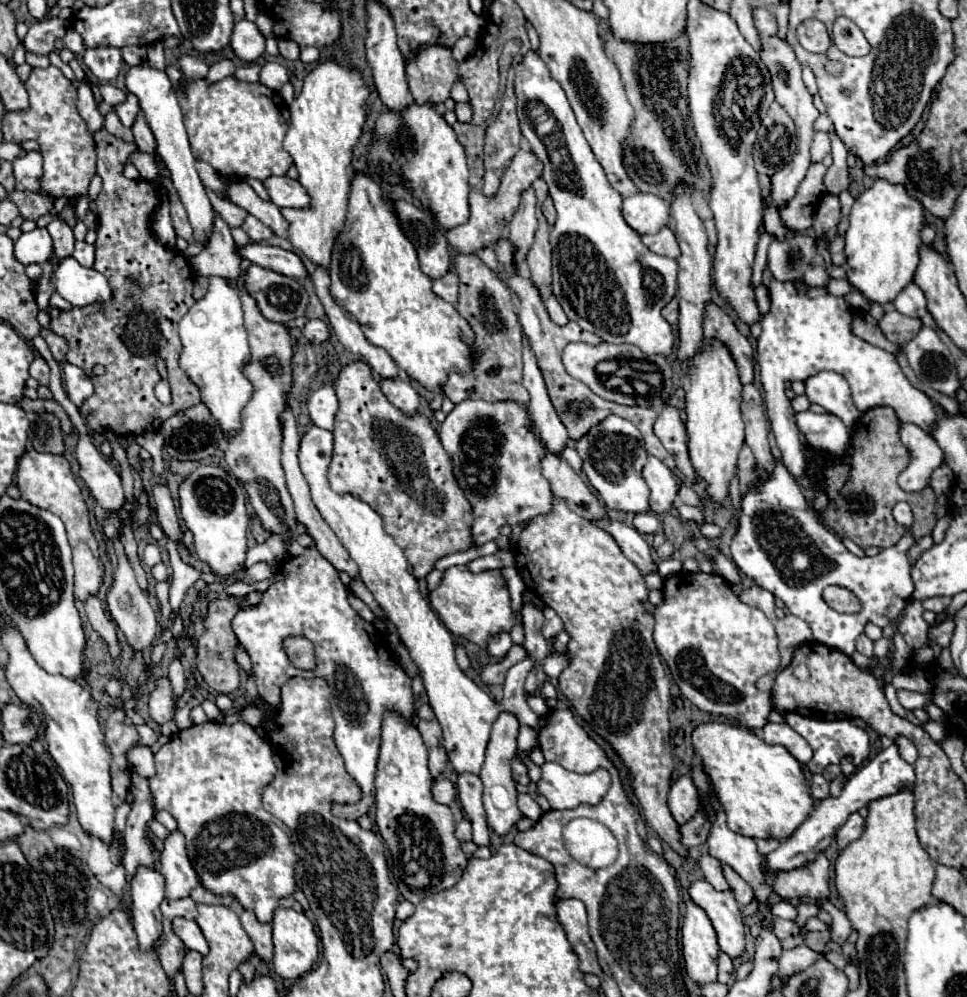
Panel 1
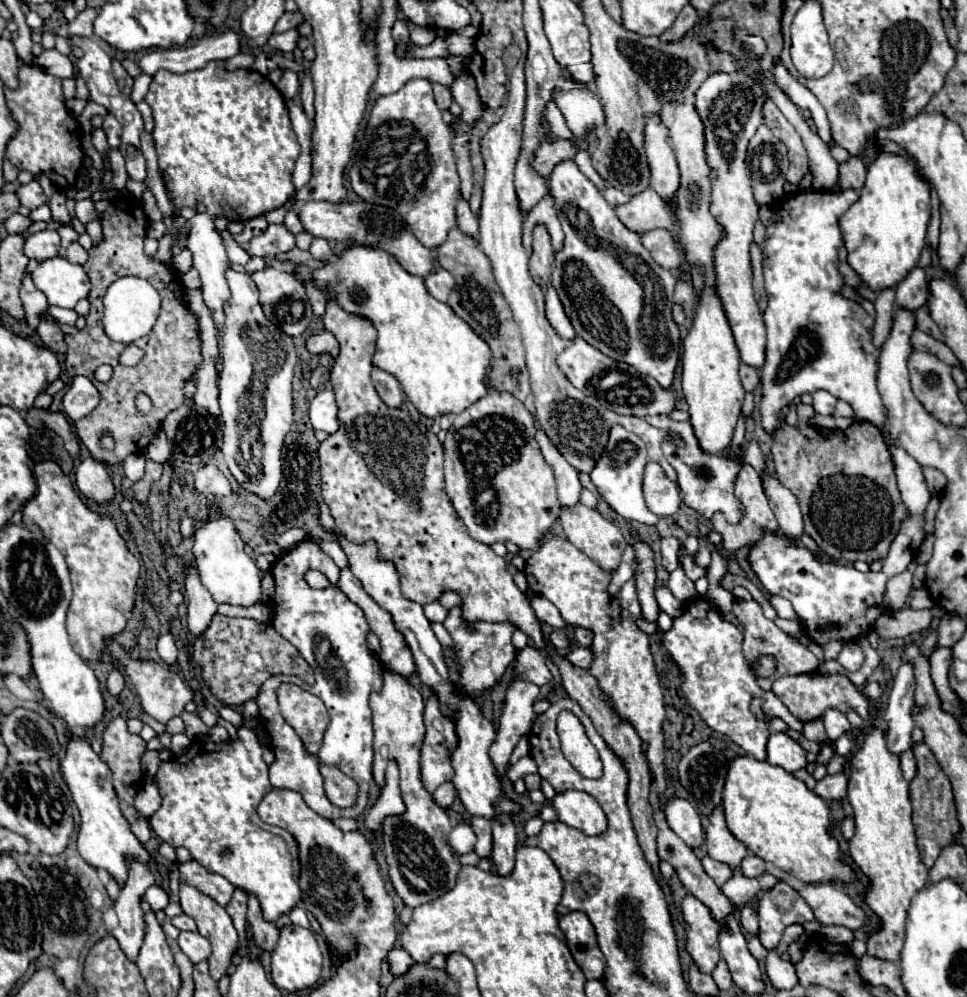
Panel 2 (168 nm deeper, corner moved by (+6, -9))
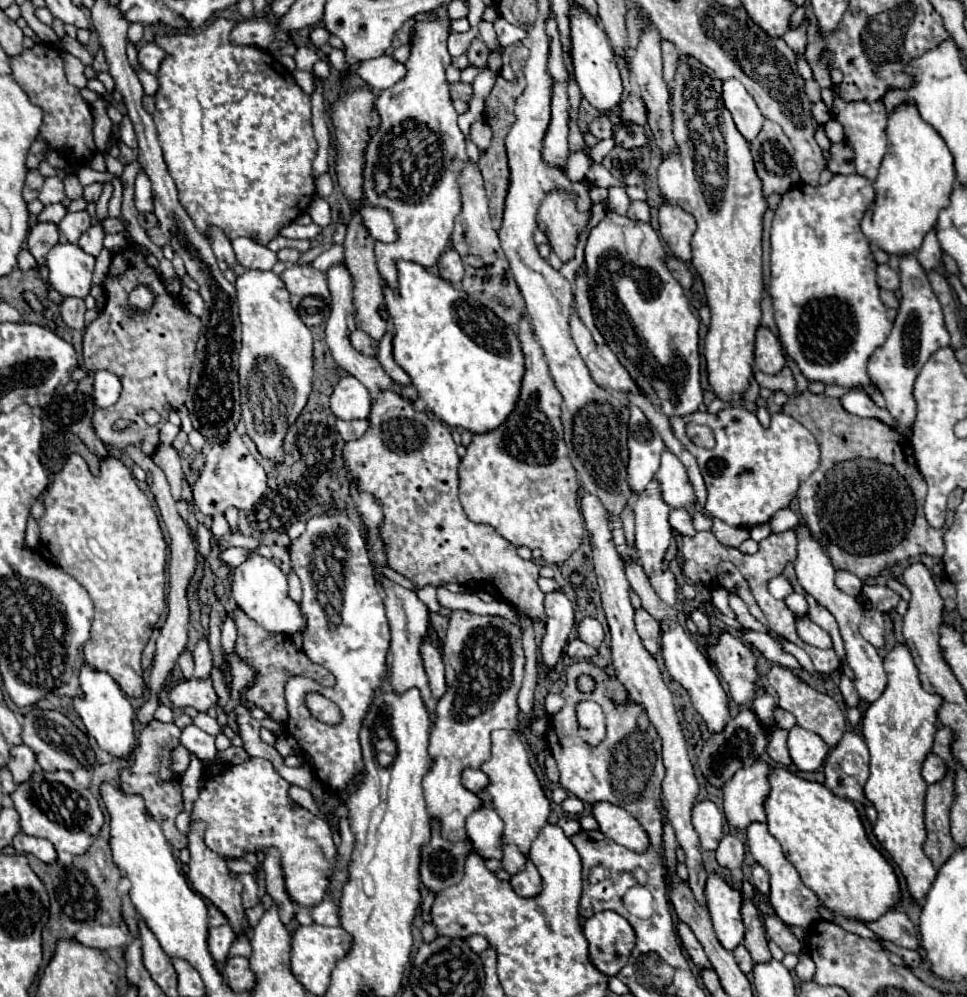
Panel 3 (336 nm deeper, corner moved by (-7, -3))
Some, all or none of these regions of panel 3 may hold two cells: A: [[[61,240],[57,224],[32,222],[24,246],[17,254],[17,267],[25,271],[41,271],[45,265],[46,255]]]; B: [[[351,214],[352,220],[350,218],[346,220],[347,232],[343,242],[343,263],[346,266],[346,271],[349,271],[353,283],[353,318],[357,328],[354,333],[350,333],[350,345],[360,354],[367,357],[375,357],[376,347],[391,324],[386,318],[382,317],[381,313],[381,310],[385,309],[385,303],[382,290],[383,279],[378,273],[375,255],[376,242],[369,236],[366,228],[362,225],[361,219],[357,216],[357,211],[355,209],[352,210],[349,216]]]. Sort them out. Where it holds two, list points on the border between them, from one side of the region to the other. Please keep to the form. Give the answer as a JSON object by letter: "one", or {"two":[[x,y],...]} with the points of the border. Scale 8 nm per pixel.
{"A":{"two":[[24,246],[33,258],[36,264],[35,268]]},"B":{"two":[[357,329],[361,329],[368,335],[375,348]]}}

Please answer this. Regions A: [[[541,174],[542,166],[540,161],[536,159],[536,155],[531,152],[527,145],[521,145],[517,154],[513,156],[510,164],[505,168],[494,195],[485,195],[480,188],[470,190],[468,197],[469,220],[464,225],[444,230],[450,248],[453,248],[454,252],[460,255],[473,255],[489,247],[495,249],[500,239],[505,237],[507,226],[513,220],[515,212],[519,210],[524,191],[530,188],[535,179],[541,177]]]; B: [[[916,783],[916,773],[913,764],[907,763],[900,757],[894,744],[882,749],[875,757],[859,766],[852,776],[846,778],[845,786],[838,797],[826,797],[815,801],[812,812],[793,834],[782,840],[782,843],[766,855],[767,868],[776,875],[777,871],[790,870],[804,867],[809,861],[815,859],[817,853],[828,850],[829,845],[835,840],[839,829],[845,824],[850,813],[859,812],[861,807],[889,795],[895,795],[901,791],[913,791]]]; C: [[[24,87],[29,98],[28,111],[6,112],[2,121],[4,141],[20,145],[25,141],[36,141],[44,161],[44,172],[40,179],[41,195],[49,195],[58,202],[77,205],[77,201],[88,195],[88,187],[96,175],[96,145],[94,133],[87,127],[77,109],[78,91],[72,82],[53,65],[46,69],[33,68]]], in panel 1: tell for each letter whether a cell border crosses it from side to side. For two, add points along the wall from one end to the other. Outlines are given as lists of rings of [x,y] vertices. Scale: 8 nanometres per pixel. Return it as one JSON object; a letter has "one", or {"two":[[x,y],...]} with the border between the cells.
{"A":"one","B":"one","C":"one"}

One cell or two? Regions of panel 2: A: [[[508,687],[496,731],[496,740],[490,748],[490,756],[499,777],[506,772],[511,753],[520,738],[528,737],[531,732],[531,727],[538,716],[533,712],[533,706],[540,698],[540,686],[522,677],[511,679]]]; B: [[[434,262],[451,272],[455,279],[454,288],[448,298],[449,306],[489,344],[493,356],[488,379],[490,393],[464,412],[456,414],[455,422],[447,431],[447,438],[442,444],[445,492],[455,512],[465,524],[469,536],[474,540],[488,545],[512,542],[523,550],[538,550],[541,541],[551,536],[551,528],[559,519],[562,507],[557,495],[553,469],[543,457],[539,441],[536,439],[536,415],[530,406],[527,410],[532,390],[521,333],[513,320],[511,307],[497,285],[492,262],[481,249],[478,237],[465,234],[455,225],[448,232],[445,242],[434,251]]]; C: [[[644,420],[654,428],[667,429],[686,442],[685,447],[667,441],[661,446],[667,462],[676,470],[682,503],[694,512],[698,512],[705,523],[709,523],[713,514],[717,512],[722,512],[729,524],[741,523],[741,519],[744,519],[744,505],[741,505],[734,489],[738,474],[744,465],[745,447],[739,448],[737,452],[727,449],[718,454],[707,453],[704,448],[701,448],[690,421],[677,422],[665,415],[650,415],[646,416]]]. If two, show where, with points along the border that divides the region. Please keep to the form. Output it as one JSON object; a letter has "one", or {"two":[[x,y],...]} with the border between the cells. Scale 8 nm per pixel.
{"A":"one","B":{"two":[[490,391],[509,391],[526,402]]},"C":"one"}

